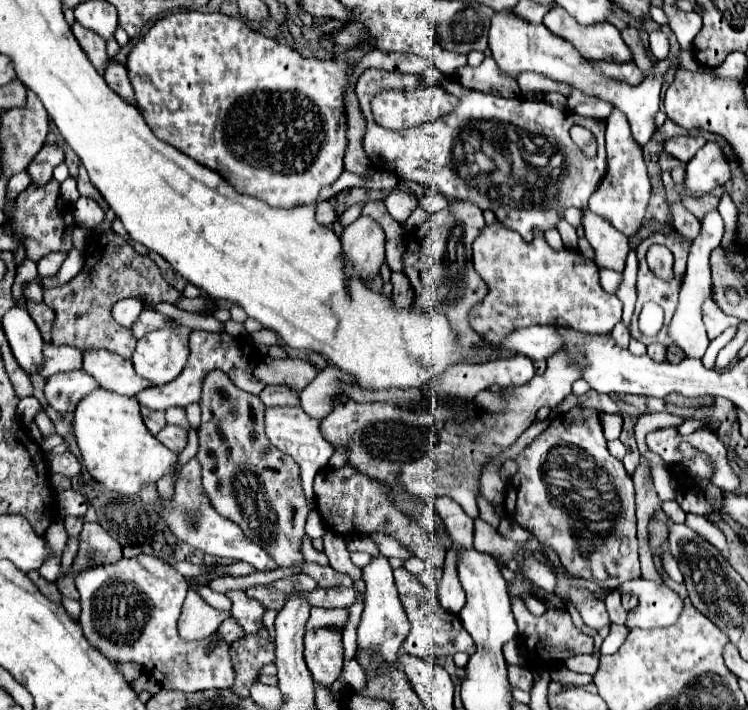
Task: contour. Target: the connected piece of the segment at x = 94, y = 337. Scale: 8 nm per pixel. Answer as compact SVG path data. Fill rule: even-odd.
M112 229L90 233L84 249L82 271L62 287L44 289L44 303L56 311L56 319L52 323L52 343L72 345L78 349L104 347L124 359L130 359L136 347L136 337L126 327L118 325L112 317L114 303L126 297L142 297L144 307L150 309L164 301L176 303L182 293L164 281L158 265L148 255L138 255Z

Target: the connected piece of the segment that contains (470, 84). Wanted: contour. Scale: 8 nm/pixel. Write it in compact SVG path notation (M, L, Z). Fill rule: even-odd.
M486 57L478 67L460 67L460 71L456 71L456 77L460 79L460 83L464 83L464 87L492 93L496 97L512 97L520 93L516 79L500 71L492 57Z

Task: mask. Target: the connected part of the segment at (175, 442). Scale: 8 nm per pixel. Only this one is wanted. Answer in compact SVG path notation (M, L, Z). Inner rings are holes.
M166 425L164 431L160 431L160 435L156 435L156 437L160 437L160 441L174 453L182 453L188 443L186 429L176 427L176 425Z

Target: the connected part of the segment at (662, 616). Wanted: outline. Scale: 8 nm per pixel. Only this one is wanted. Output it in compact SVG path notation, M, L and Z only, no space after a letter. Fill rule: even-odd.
M632 579L620 587L622 593L636 593L638 595L638 607L628 613L626 627L634 629L652 629L652 627L668 627L676 623L682 599L676 591L670 587L656 587L652 581L644 579Z

